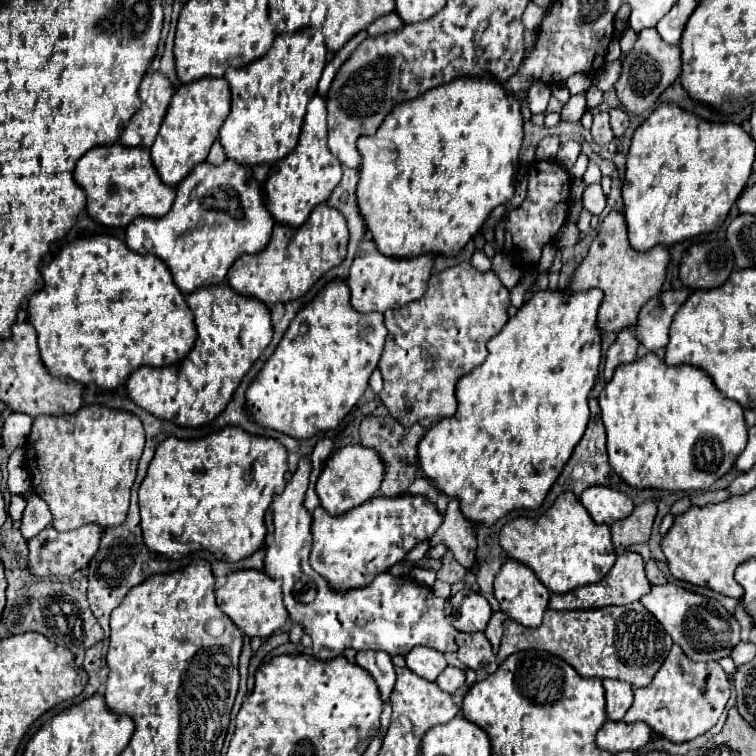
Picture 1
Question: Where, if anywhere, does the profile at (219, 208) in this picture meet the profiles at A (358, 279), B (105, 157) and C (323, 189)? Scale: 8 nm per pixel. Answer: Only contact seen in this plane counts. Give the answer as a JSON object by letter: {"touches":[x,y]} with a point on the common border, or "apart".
{"A":"apart","B":{"touches":[152,215]},"C":{"touches":[266,205]}}

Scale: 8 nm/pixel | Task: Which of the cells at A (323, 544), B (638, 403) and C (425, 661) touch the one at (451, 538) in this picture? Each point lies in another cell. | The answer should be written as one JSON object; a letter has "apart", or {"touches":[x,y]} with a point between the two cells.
{"A":{"touches":[439,526]},"B":"apart","C":"apart"}

